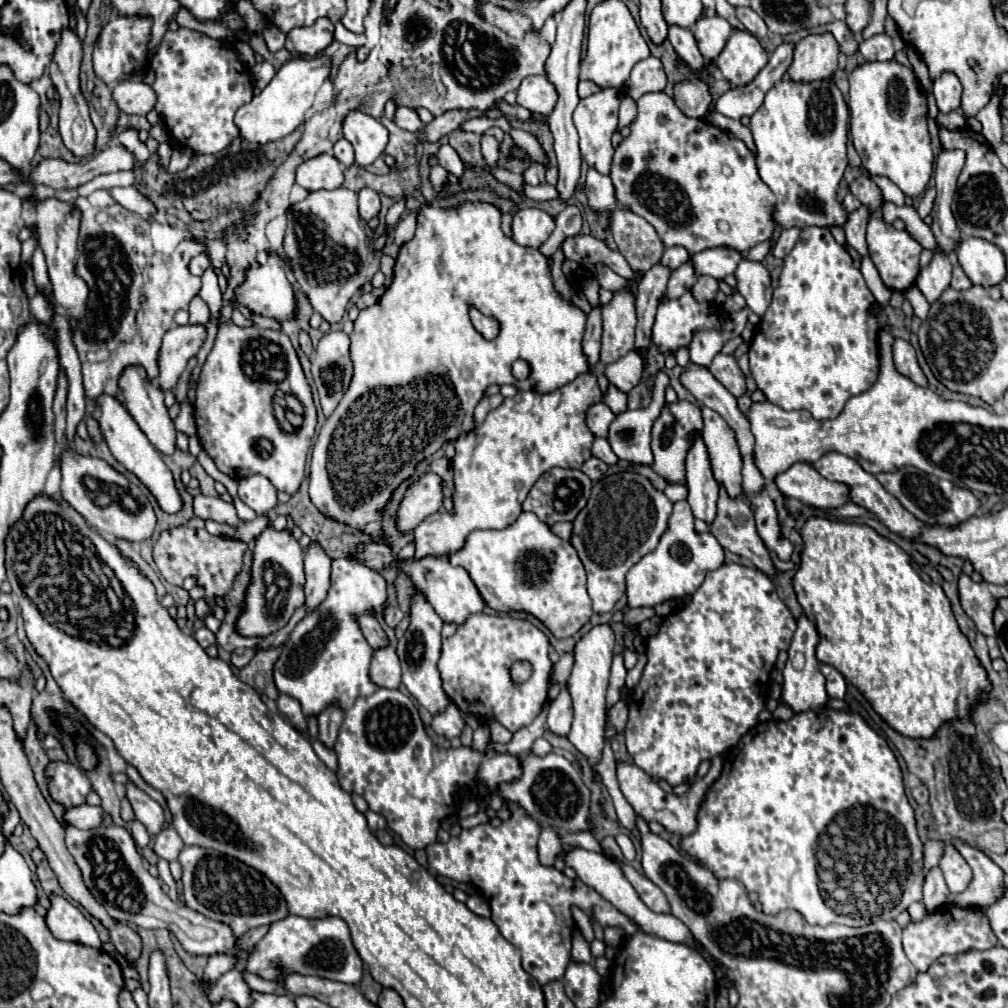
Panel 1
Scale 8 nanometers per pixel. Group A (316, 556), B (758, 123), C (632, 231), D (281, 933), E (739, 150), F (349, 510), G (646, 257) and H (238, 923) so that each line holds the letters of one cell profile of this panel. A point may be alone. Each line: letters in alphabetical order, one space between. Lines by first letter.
A
B
C G
D
E
F
H

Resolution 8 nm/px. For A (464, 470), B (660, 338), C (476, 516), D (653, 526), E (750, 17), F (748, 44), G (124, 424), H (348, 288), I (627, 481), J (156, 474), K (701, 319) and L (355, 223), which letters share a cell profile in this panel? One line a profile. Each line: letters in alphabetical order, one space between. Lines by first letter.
A C
B K
D I
E
F
G J
H L

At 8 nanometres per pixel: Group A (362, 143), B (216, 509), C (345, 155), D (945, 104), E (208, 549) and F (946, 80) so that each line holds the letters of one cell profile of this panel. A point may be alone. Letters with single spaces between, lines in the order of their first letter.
A
B
C
D F
E

